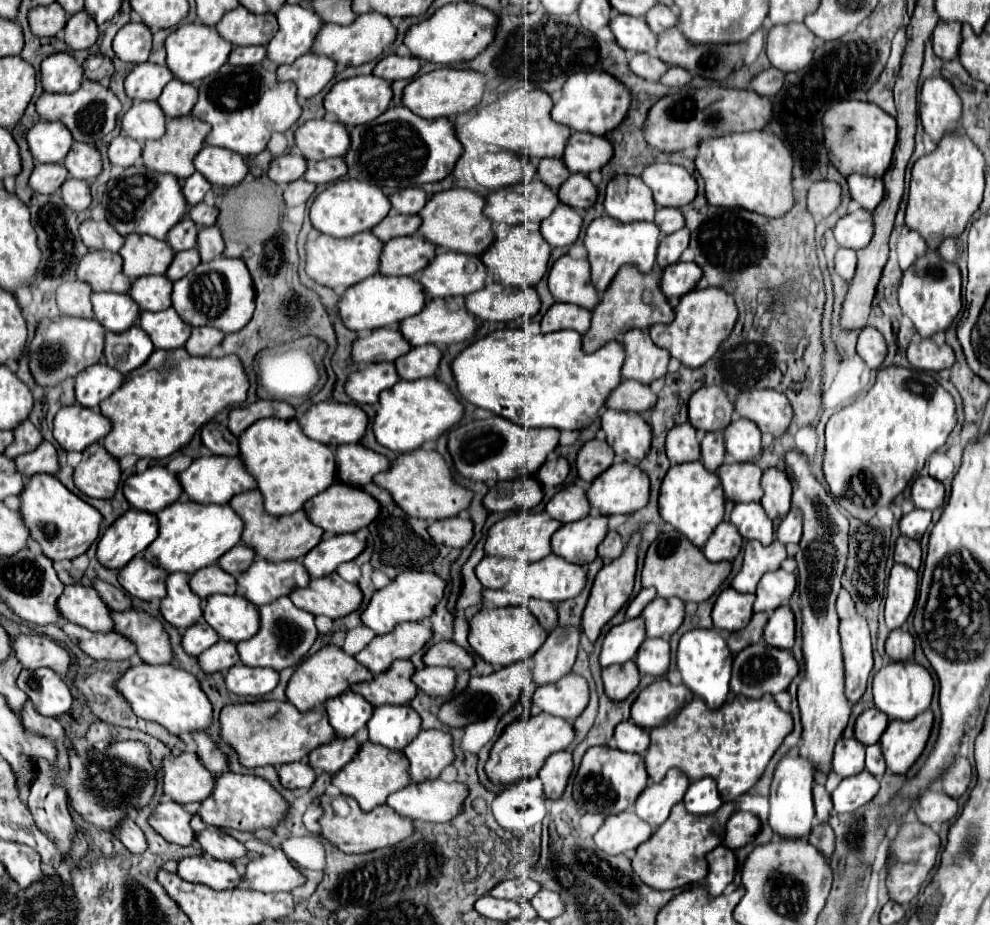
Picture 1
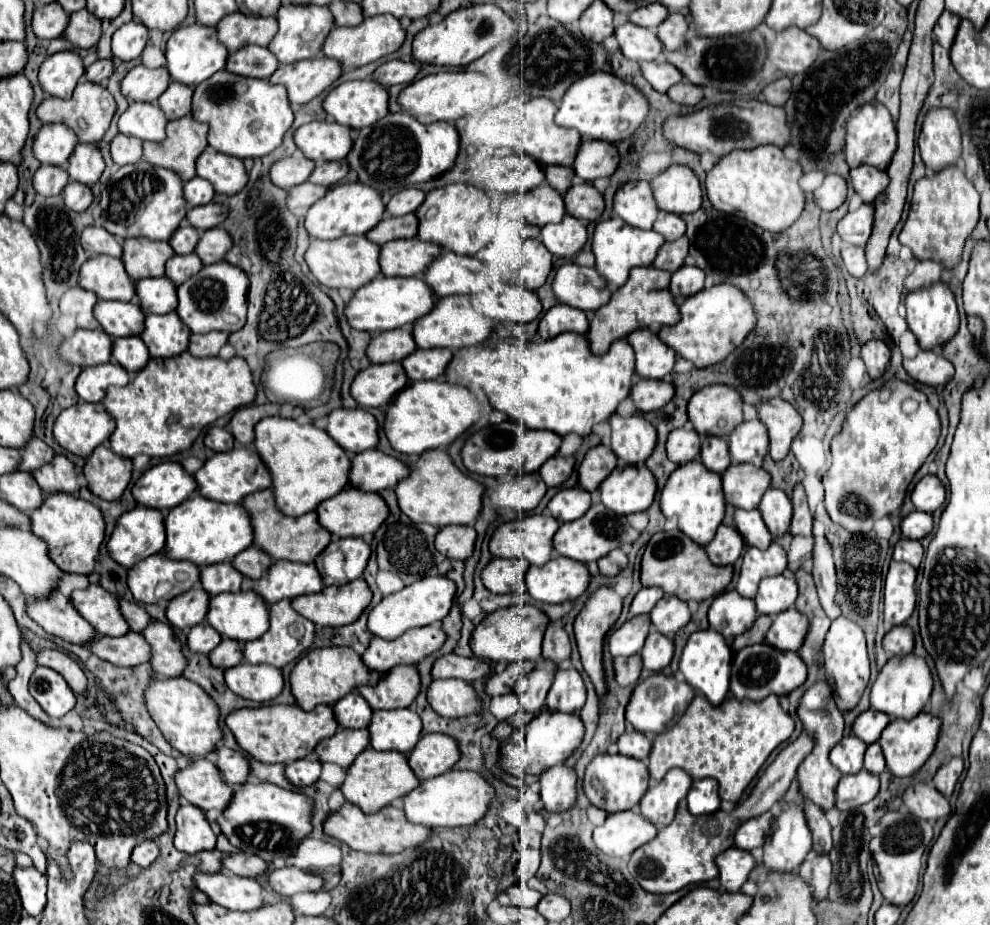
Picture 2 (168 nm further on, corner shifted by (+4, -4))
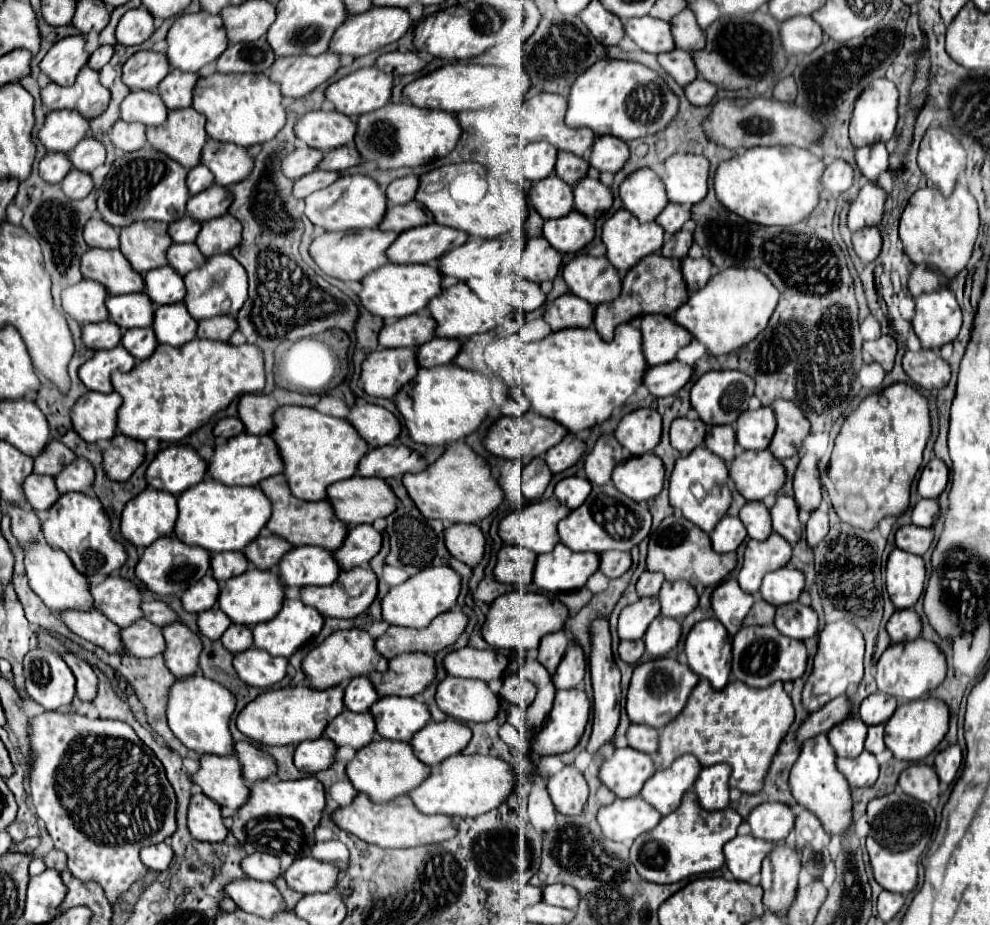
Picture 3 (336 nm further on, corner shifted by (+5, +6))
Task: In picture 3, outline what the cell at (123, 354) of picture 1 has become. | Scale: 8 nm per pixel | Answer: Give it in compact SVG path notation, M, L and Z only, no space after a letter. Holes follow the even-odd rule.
M129 328L123 334L121 344L125 346L129 354L135 356L135 360L145 360L155 352L157 338L155 338L153 328Z

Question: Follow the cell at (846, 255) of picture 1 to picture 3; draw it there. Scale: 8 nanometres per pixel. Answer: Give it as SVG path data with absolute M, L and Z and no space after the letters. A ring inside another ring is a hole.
M877 226L863 228L863 230L855 232L851 240L853 240L855 254L863 262L873 262L881 252L881 236L879 236L879 228Z

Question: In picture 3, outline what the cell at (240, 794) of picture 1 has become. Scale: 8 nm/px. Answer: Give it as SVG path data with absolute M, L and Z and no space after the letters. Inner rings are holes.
M313 776L293 782L273 778L257 780L249 788L249 800L233 816L231 834L239 840L241 846L275 856L289 854L291 858L303 858L313 846L313 830L321 820L323 808L325 808L325 790L323 784Z

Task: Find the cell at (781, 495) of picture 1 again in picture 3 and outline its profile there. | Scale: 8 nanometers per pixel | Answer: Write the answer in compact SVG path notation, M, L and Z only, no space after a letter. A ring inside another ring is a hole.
M777 496L775 504L769 508L773 530L781 534L791 546L797 544L801 536L801 524L797 518L797 504L791 496Z

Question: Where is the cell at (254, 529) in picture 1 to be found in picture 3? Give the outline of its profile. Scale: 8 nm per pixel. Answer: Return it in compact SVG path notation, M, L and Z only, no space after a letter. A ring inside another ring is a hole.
M283 474L271 476L259 484L259 488L265 492L265 496L271 500L273 514L267 522L267 530L275 536L281 536L293 546L321 546L325 550L337 550L347 534L347 524L343 524L339 518L335 518L333 508L327 500L319 502L303 502L291 496L289 486L285 482Z

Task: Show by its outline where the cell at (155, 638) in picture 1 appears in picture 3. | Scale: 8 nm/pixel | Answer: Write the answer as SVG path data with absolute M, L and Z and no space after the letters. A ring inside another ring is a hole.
M175 622L163 626L163 636L165 636L165 664L167 668L177 676L185 678L197 672L197 658L201 654L201 638L193 634L185 624Z

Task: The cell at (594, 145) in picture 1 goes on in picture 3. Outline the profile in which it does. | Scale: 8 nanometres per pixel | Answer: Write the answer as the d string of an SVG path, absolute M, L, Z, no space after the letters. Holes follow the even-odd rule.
M599 136L595 138L591 152L587 156L589 166L597 168L599 172L619 172L623 164L629 158L629 148L627 142L615 138L615 136Z

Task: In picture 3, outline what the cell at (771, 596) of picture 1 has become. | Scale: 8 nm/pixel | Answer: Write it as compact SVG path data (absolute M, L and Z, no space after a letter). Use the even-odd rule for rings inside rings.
M779 568L769 574L765 574L763 584L759 588L759 594L763 600L767 600L773 606L795 602L805 588L805 576L803 572L795 568Z

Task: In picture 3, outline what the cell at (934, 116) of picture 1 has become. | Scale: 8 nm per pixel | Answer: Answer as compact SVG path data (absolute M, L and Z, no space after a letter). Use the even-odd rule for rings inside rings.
M933 124L921 140L919 168L943 196L949 196L957 178L965 170L965 150L949 130Z

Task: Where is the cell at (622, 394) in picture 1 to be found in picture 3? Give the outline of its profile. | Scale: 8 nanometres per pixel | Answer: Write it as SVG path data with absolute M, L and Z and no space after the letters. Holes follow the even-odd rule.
M673 360L667 364L647 368L643 376L643 384L651 390L653 396L671 396L689 382L691 374L693 374L693 368Z

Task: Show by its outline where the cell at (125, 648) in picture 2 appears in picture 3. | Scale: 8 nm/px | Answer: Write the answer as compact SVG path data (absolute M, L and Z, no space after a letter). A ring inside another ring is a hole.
M139 618L131 626L123 628L119 632L121 644L127 654L137 656L137 658L151 658L157 654L163 654L165 650L165 640L161 634L161 628Z

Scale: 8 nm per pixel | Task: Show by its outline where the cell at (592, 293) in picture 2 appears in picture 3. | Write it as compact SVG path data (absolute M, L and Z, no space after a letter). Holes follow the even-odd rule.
M575 256L565 264L563 280L575 296L593 306L611 302L621 292L621 278L605 256Z

